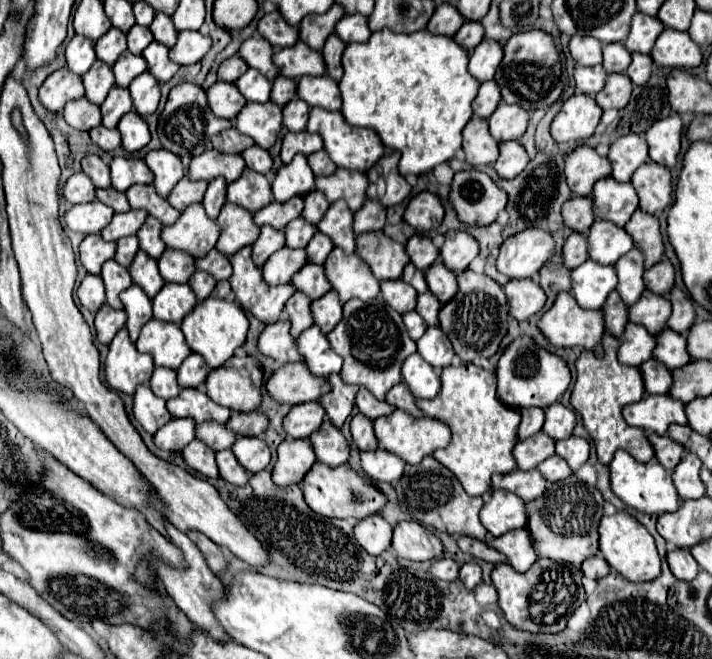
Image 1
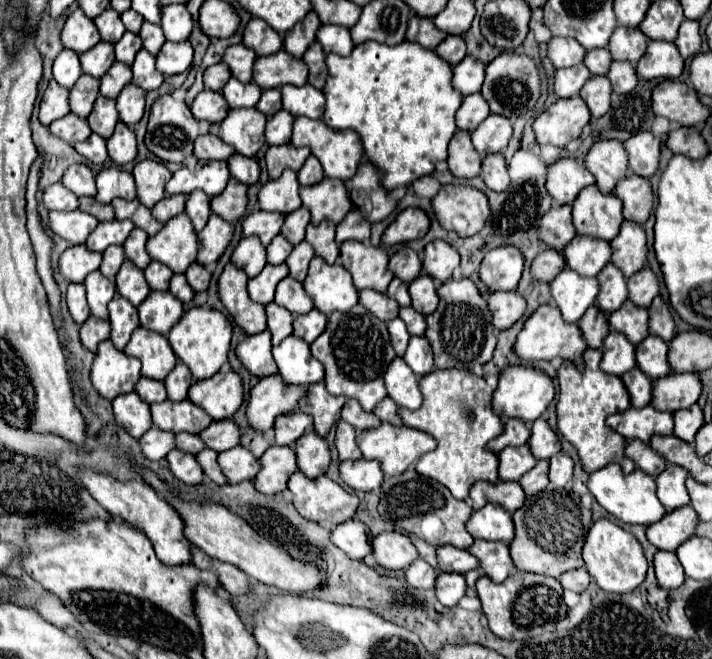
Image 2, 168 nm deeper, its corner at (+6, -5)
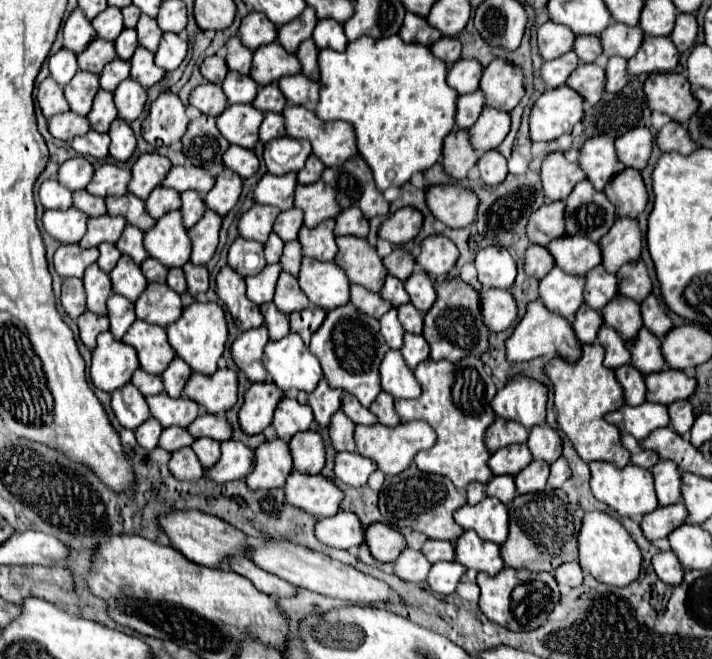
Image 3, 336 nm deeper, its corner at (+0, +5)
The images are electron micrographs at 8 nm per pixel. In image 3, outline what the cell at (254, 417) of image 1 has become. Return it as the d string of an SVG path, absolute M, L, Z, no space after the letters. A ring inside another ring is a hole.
M202 414L198 416L190 426L188 426L190 434L194 438L202 438L202 436L208 436L208 438L214 438L218 442L224 442L232 436L232 430L230 430L230 424L226 422L224 416L214 416L214 414Z

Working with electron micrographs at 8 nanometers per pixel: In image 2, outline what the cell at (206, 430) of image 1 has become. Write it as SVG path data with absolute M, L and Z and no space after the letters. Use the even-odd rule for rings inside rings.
M182 432L182 434L176 434L176 448L190 452L190 454L196 454L196 452L204 450L206 444L200 440L200 436L192 436L188 432Z

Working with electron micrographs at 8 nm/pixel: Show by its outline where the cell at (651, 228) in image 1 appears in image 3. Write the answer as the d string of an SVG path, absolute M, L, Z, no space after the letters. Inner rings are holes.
M618 218L608 234L602 236L598 242L602 252L602 266L616 274L616 270L626 264L640 258L642 250L642 234L638 228L638 222L632 218Z

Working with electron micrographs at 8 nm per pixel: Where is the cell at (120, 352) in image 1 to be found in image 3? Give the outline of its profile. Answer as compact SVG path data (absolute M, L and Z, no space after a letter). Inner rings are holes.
M110 332L98 334L98 346L92 350L90 366L90 380L96 388L114 392L128 384L138 368L138 356L132 346L114 340Z

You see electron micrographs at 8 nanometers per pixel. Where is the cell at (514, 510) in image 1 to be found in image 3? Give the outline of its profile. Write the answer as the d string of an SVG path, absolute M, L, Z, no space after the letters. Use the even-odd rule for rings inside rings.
M484 498L476 506L462 506L454 512L454 520L488 542L504 544L508 538L508 510L498 498Z

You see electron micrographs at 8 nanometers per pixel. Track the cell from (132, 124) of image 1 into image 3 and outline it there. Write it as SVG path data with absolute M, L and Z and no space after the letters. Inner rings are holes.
M116 118L108 130L108 136L112 140L110 142L110 156L118 162L126 162L136 148L136 138L134 138L132 128L124 120Z

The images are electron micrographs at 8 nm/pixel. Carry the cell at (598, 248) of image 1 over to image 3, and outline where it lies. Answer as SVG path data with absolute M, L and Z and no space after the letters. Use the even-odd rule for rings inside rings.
M562 236L552 240L546 248L554 258L554 264L566 274L584 276L588 270L602 262L598 244L584 236Z

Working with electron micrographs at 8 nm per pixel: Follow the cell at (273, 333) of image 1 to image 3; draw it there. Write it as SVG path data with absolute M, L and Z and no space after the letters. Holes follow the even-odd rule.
M260 326L254 330L242 332L230 348L236 366L246 374L250 382L264 382L268 376L262 366L266 344L268 344L268 330L266 326Z

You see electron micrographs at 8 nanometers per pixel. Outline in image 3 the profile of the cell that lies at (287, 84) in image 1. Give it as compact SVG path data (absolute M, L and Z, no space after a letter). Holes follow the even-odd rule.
M268 84L258 90L258 96L254 98L252 104L260 112L282 112L286 106L286 98L282 96L276 84Z

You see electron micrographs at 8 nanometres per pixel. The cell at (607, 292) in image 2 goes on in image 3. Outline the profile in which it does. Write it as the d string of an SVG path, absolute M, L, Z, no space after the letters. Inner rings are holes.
M602 266L590 270L590 274L586 274L584 278L586 278L584 302L594 310L602 310L618 294L616 276L606 272Z

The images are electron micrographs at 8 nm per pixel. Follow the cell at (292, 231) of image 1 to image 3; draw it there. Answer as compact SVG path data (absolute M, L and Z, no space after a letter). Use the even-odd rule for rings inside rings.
M272 232L268 242L264 244L264 256L266 256L266 264L276 264L282 256L282 248L284 248L284 242Z

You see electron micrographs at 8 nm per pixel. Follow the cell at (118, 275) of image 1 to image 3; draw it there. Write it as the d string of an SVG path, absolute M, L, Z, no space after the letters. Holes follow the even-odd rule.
M98 264L86 268L84 274L84 290L86 290L86 310L106 316L106 300L112 296L112 282L108 274L104 274Z

